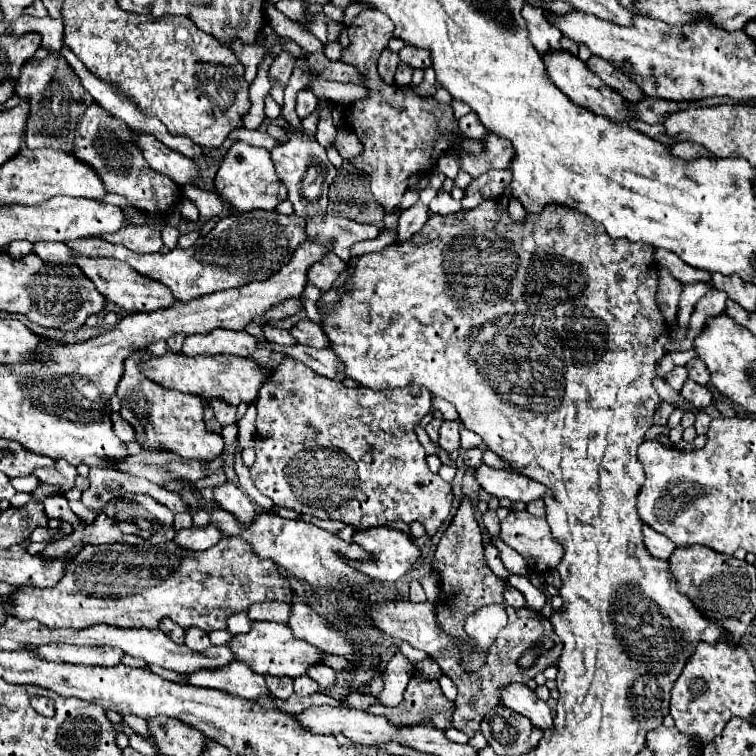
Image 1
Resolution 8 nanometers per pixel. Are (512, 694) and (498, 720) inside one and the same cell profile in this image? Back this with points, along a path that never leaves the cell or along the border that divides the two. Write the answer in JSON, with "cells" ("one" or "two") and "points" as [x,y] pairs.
{"cells":"two","points":[[504,706],[528,717],[530,724],[534,728],[541,729],[544,732]]}

